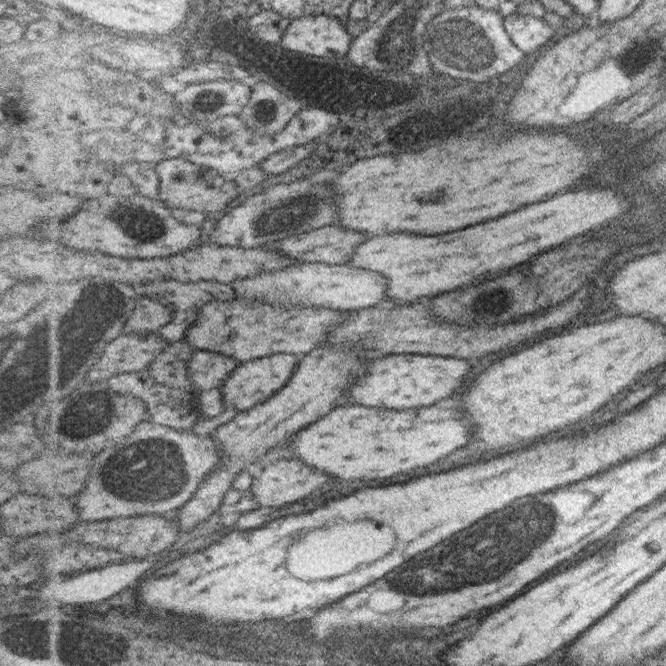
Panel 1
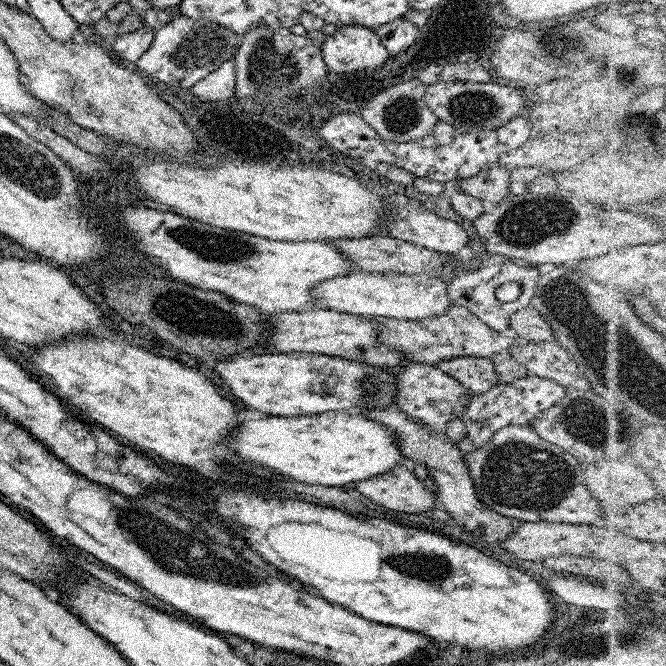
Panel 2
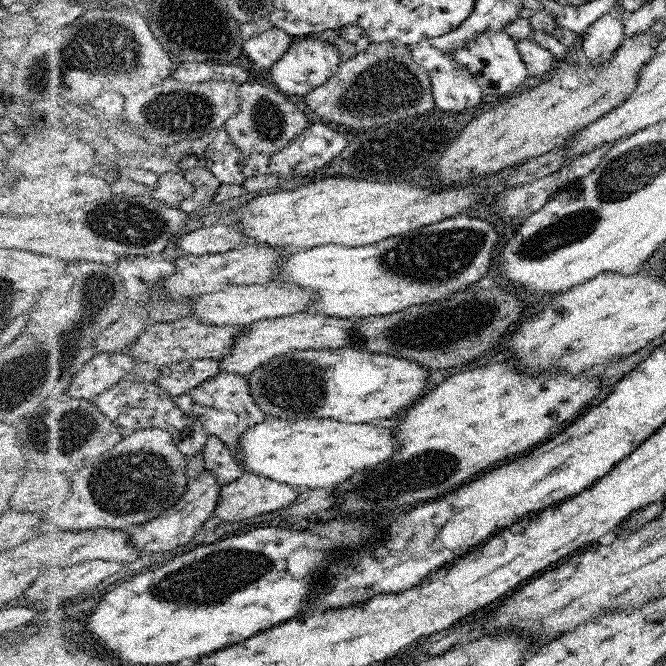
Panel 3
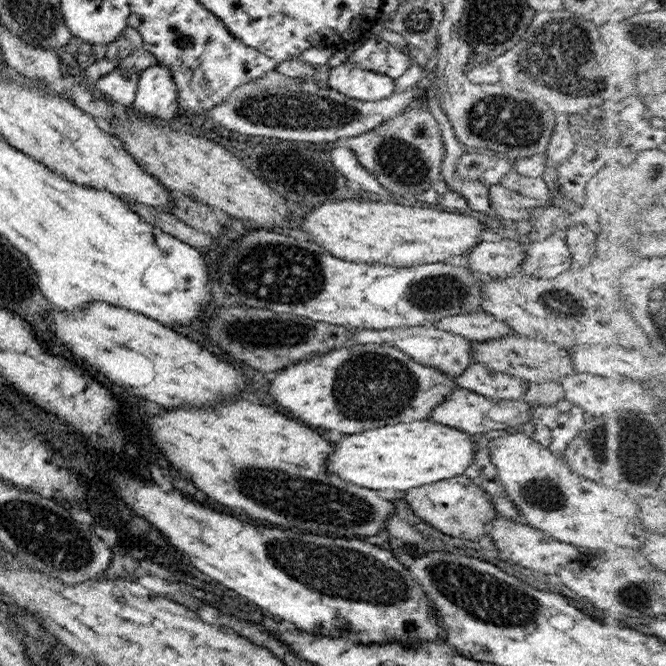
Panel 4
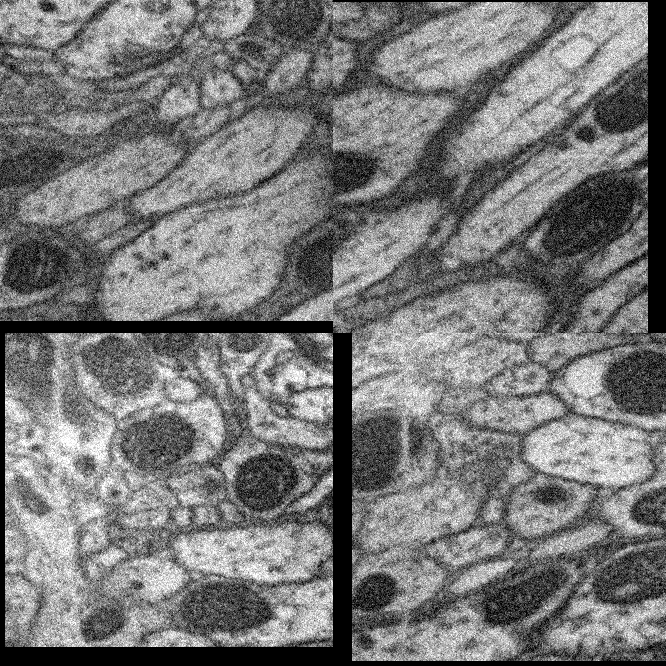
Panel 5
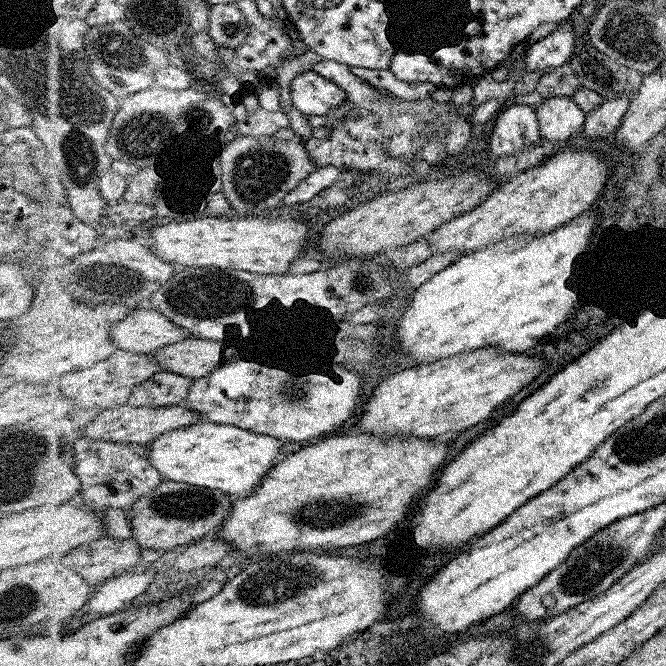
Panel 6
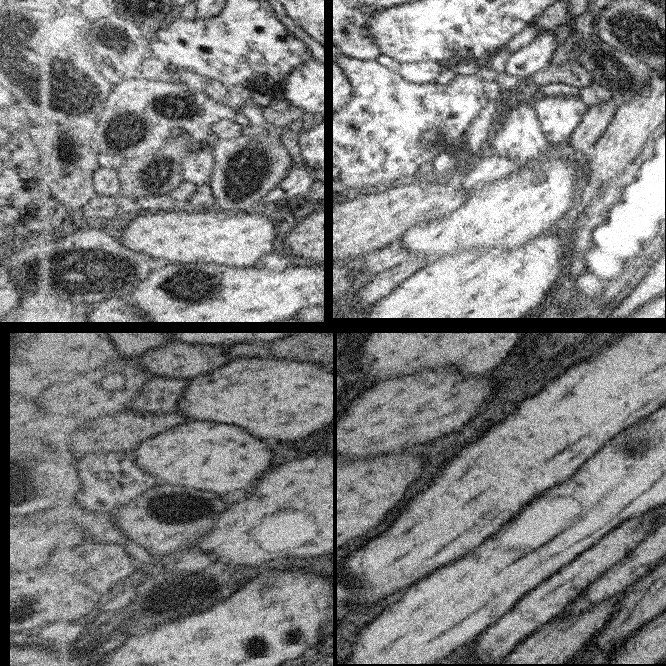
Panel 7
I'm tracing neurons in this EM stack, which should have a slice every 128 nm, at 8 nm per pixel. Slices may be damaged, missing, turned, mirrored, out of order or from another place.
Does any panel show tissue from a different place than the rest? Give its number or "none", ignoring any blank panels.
none

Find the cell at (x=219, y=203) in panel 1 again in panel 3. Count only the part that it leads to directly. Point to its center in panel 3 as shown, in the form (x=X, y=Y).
(x=175, y=188)

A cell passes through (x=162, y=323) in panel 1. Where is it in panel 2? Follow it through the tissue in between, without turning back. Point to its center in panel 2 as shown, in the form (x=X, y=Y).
(x=529, y=327)

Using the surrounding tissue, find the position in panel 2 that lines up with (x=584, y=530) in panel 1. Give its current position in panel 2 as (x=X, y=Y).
(x=81, y=530)

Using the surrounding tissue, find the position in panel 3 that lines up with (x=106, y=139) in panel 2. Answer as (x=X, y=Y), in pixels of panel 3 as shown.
(x=559, y=139)

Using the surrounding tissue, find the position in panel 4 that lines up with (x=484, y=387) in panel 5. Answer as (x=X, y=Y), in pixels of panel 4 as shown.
(x=532, y=393)

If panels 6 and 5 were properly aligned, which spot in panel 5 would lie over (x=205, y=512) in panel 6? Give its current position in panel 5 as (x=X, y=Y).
(x=556, y=506)

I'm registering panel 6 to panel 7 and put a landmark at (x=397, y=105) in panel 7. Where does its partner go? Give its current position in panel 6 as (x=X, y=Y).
(x=398, y=120)

